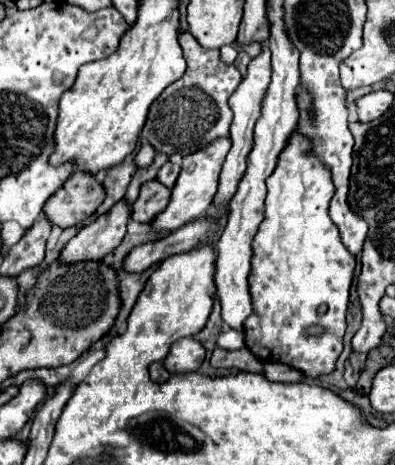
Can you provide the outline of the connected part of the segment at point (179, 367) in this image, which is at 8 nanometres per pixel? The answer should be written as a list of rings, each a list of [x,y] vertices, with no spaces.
[[[186,337],[186,339],[180,339],[176,341],[166,359],[164,359],[164,367],[172,373],[172,375],[178,375],[178,373],[192,373],[192,371],[198,371],[202,361],[204,361],[204,347],[200,341],[196,341],[194,337]]]

